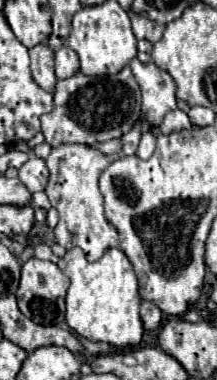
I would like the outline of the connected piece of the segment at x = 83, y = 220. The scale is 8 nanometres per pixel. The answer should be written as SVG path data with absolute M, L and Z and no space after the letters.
M137 122L135 128L131 132L127 132L127 136L123 136L123 150L117 154L109 154L109 156L97 148L83 146L83 144L61 144L51 150L51 154L45 160L47 168L51 172L45 194L49 196L51 204L59 212L59 224L55 226L57 244L61 244L67 250L73 246L79 246L85 252L89 262L95 262L99 256L103 256L103 252L107 248L119 244L115 228L105 220L103 196L99 192L97 180L99 180L99 174L113 160L123 158L123 156L131 156L137 152L139 136L141 136L141 132L139 132L139 122Z

